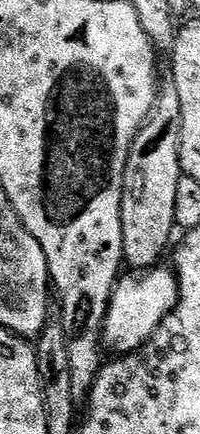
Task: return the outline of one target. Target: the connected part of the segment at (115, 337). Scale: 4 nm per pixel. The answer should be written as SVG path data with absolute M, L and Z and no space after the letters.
M154 267L139 274L122 275L111 295L106 323L101 327L104 346L122 356L141 347L153 335L161 320L174 309L178 299L178 279L168 267Z

